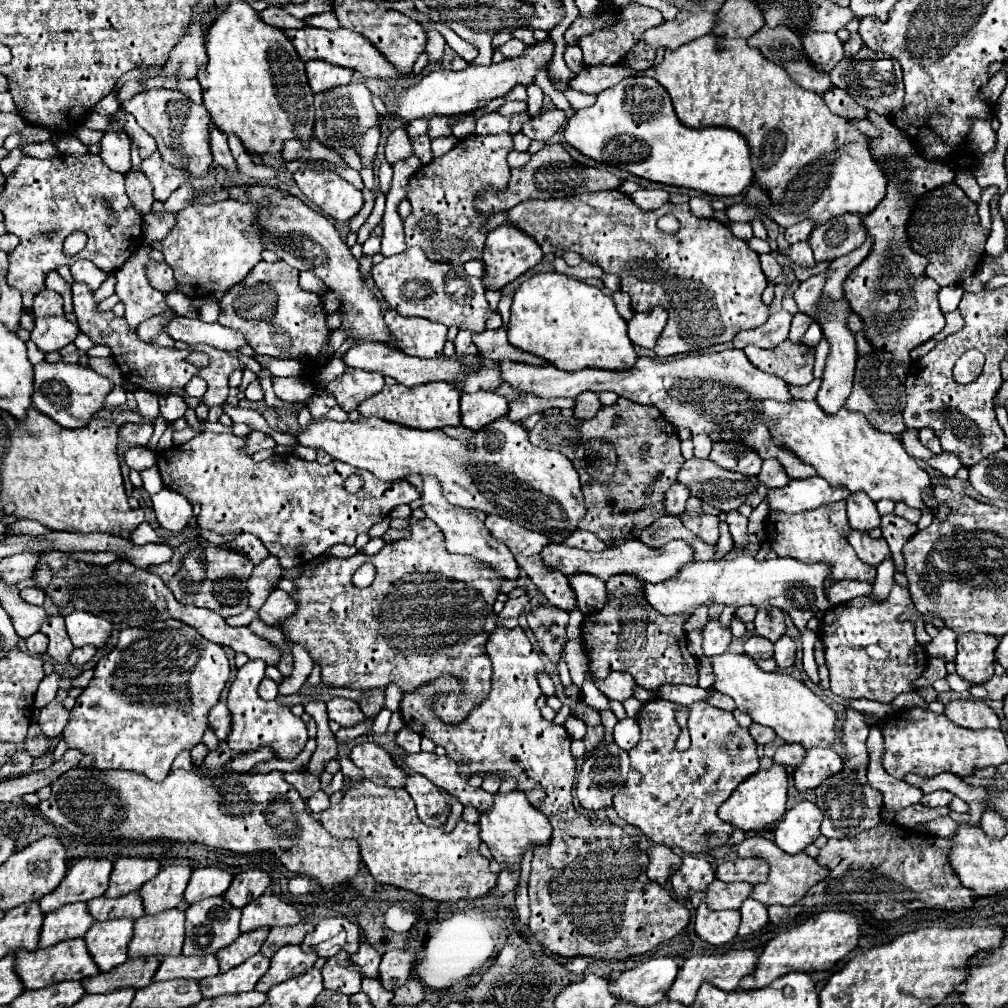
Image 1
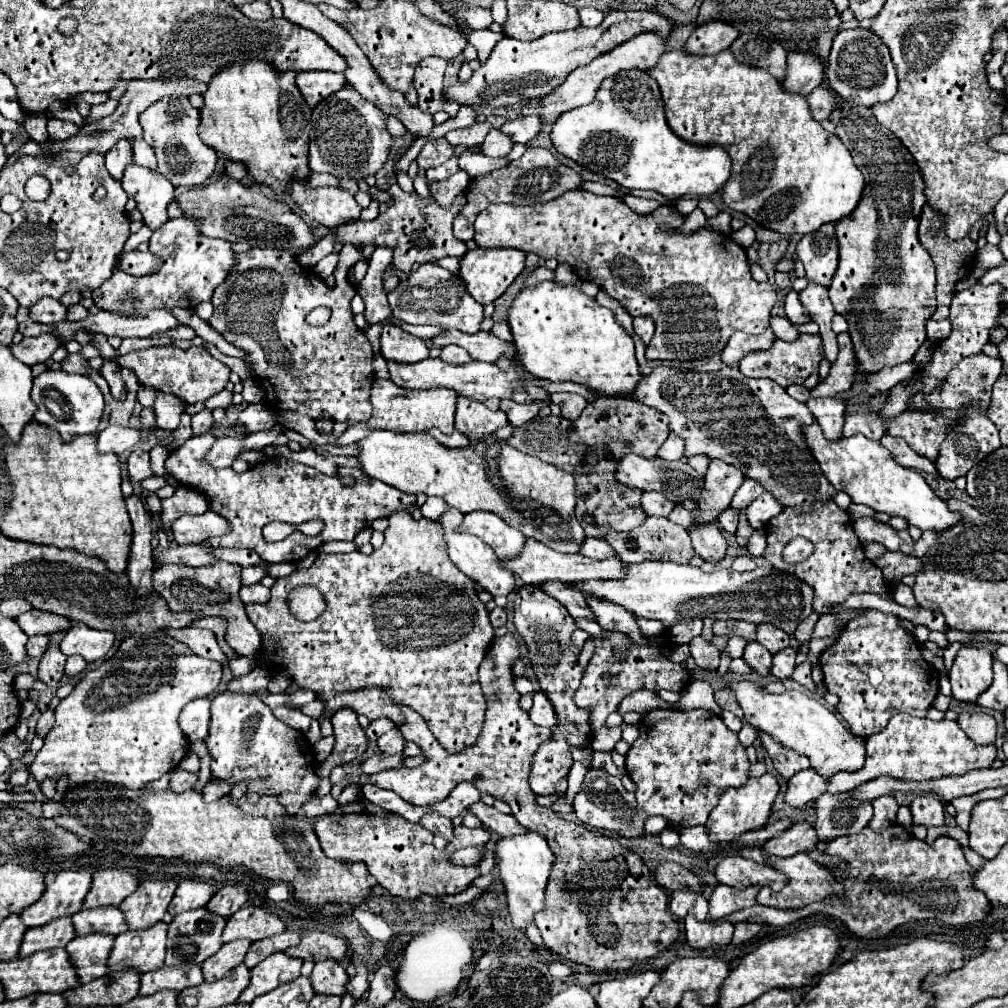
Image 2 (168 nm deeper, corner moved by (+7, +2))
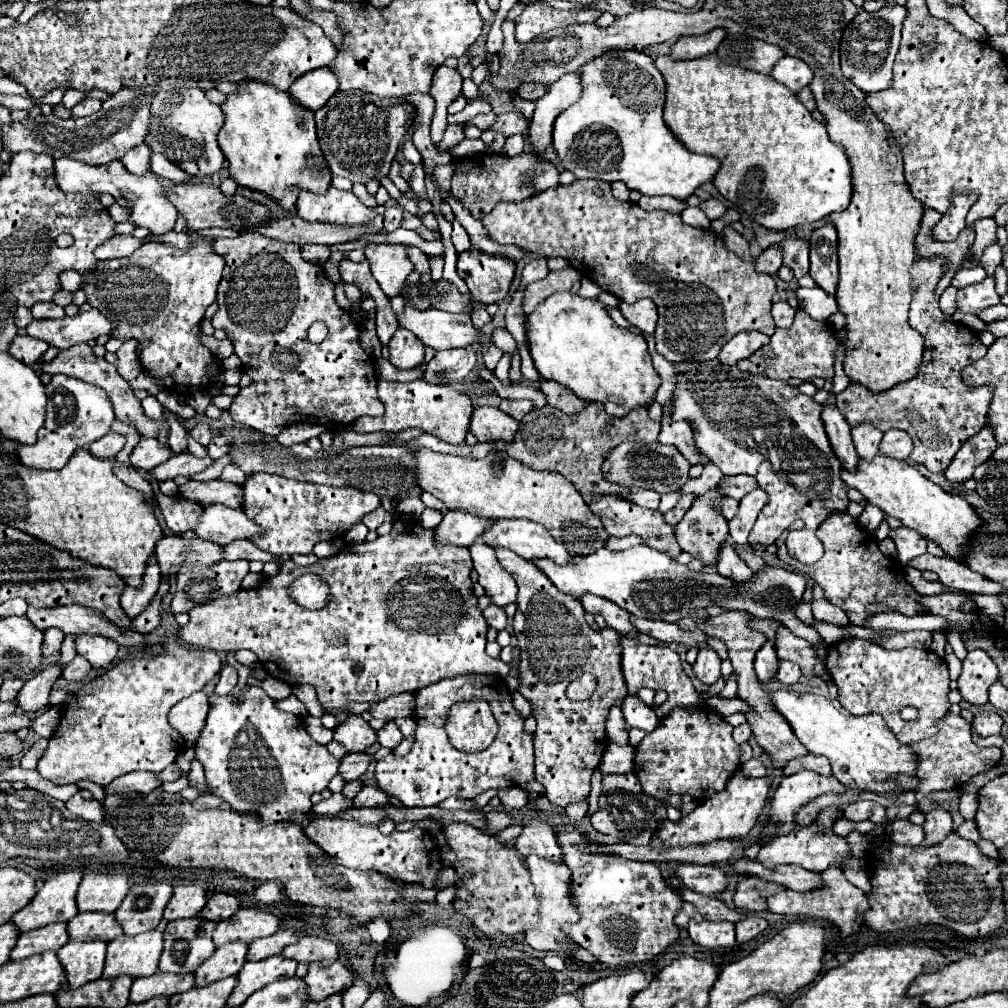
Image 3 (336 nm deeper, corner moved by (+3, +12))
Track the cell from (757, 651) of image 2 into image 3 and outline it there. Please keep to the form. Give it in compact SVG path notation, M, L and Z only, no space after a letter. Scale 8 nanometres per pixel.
M764 644L760 648L760 652L756 654L756 662L754 662L754 668L756 668L756 674L758 674L758 680L760 682L770 682L776 672L778 672L778 656L776 656L776 648L774 644Z

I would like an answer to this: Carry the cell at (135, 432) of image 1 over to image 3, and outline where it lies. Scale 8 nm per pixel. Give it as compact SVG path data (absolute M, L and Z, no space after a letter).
M108 432L100 440L92 442L88 446L88 452L92 452L96 458L114 458L124 448L124 444L126 444L126 438L122 434Z

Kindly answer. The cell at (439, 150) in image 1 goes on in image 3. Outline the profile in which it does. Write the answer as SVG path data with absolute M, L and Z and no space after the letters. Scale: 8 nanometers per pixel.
M488 112L488 114L478 114L478 116L474 116L468 124L478 126L480 130L488 130L494 120L496 120L496 114L494 114L494 112Z

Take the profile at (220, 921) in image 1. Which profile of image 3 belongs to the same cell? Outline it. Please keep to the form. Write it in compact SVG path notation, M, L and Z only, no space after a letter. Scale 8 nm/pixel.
M194 916L192 920L168 922L164 930L164 952L158 962L160 972L188 974L214 954L212 932L216 924Z

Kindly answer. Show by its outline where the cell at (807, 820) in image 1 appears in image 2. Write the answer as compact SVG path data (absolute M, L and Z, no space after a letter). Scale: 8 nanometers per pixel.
M798 820L788 830L784 830L780 836L770 838L764 844L764 852L784 858L784 856L790 856L796 852L814 850L816 842L818 842L818 836L816 836L812 824L808 824L806 820Z

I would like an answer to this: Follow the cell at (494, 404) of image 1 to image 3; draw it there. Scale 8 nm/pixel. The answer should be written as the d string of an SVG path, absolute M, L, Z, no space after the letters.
M482 406L476 408L472 414L470 422L470 432L476 436L478 442L512 442L514 434L518 430L518 422L512 420L510 416L504 416L498 408L492 406Z

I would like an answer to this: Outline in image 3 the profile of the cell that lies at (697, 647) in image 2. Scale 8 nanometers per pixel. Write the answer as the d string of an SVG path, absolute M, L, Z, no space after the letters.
M710 646L700 648L698 660L694 662L692 670L698 676L698 680L702 680L704 684L714 684L720 678L720 658L718 658L718 654Z

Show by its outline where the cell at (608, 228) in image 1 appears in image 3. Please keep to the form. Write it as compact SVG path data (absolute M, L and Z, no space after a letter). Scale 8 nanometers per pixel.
M574 180L568 186L556 186L522 202L498 204L482 218L482 224L498 244L514 244L544 258L566 258L582 276L612 292L622 302L636 302L638 298L654 300L660 314L654 332L656 350L670 362L712 360L738 332L758 330L768 336L774 334L776 326L770 314L772 296L776 292L774 276L760 276L752 262L744 262L730 252L712 230L686 226L680 216L672 212L646 212L638 204L616 200L608 182Z

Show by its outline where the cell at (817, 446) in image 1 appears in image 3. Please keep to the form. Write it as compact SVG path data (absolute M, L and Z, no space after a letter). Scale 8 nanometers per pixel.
M876 454L872 462L860 460L854 474L842 470L842 478L850 488L860 490L868 504L878 506L886 516L898 518L906 528L916 530L926 540L932 540L948 558L956 562L964 560L964 554L968 552L968 540L982 524L982 518L962 496L944 492L940 486L924 478L914 466L902 460L888 460L886 456Z

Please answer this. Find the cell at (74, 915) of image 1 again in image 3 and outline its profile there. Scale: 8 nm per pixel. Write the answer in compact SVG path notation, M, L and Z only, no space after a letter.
M48 924L48 928L38 928L36 932L24 932L20 934L16 946L12 948L10 960L24 960L30 958L34 954L42 954L42 952L56 952L58 948L62 948L68 942L68 932L66 932L66 924Z

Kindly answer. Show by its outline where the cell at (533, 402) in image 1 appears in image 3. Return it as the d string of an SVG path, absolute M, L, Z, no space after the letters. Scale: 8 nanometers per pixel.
M502 400L500 410L508 416L512 416L516 422L520 422L524 418L524 414L528 414L532 410L532 402L530 400Z

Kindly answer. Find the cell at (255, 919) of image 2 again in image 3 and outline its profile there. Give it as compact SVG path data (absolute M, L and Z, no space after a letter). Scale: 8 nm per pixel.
M240 908L234 916L228 920L222 920L214 934L212 940L218 946L224 946L234 940L242 940L246 944L272 936L278 930L278 918L270 912L264 912L260 908Z

